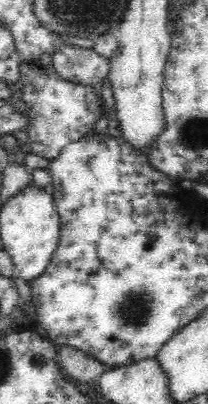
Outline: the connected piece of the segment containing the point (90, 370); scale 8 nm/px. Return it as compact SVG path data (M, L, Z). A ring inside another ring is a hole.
M64 345L57 350L57 364L64 376L82 383L98 378L106 370L102 364L81 350Z

